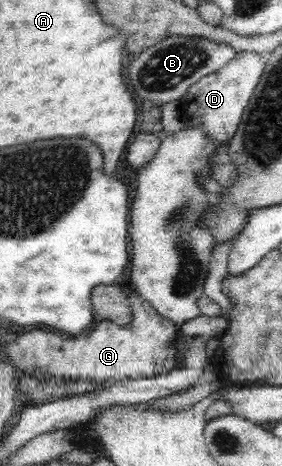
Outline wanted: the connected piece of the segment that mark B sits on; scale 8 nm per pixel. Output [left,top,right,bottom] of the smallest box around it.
[130,36,236,106]

